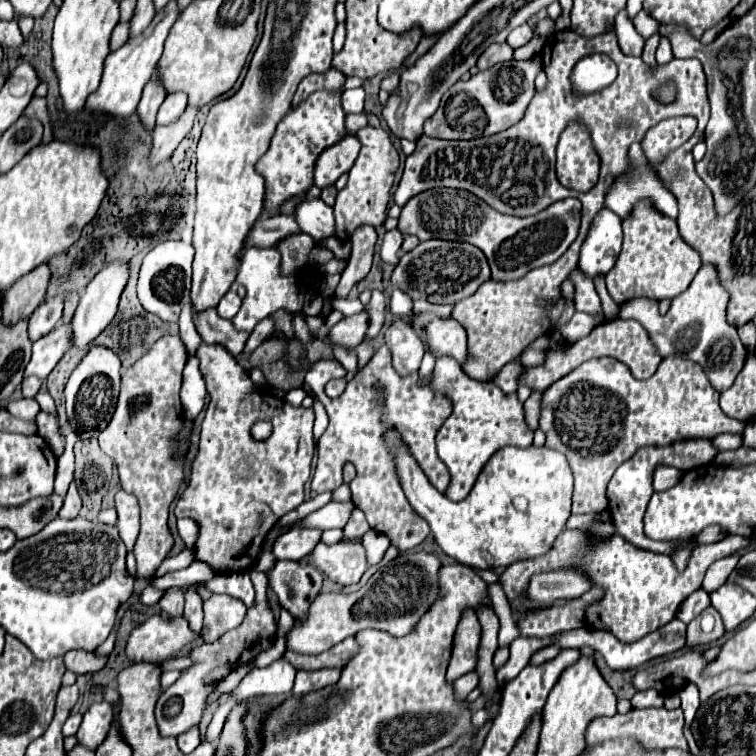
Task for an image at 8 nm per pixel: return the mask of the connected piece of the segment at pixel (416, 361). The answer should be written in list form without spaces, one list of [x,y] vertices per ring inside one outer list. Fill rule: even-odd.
[[[394,320],[386,330],[386,346],[392,352],[394,370],[400,376],[408,376],[420,368],[424,356],[424,344],[416,330],[404,320]]]

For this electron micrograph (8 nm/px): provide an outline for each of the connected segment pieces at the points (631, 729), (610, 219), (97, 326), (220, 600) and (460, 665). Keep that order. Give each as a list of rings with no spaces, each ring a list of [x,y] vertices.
[[[634,708],[626,714],[614,714],[614,716],[598,716],[594,718],[586,728],[586,750],[592,750],[594,746],[616,740],[616,738],[632,738],[636,740],[646,752],[650,750],[666,750],[666,748],[682,748],[690,750],[688,742],[684,738],[684,712],[682,708],[666,710],[666,708]]]
[[[602,208],[588,230],[588,236],[580,248],[580,268],[590,278],[596,274],[606,274],[620,252],[622,246],[622,226],[620,218],[610,212],[608,208]]]
[[[112,262],[106,268],[102,268],[86,286],[84,294],[80,296],[78,308],[74,312],[72,318],[72,340],[70,346],[74,348],[86,348],[116,316],[118,310],[118,300],[120,300],[120,292],[124,290],[128,280],[128,262]]]
[[[212,594],[204,602],[204,626],[202,626],[202,640],[214,642],[224,632],[238,628],[246,614],[246,606],[242,600],[232,598],[228,594]]]
[[[464,608],[462,618],[458,622],[458,628],[456,628],[456,636],[454,636],[454,652],[452,652],[452,658],[450,658],[448,672],[446,672],[448,682],[454,682],[462,674],[474,670],[478,644],[480,644],[478,618],[476,618],[474,610]]]

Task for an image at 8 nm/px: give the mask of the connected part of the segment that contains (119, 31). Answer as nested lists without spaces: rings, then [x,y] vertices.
[[[118,24],[110,38],[110,50],[118,50],[120,44],[124,44],[126,40],[128,40],[128,24]]]

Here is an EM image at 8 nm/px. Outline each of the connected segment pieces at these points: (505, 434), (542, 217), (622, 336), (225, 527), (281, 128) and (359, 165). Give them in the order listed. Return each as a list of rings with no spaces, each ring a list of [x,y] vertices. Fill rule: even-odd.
[[[436,360],[430,388],[452,402],[452,414],[436,434],[436,446],[440,460],[450,472],[450,484],[444,496],[458,502],[468,496],[480,470],[494,452],[504,446],[532,446],[532,430],[524,422],[524,410],[516,394],[506,396],[498,386],[470,378],[458,364],[454,364],[454,360]]]
[[[436,188],[406,202],[398,218],[398,228],[402,234],[418,236],[420,242],[430,238],[470,242],[486,254],[492,268],[492,280],[514,280],[514,276],[524,276],[538,266],[552,264],[568,250],[578,236],[580,210],[582,206],[576,198],[564,198],[550,204],[536,216],[516,218],[490,208],[484,200],[466,190]]]
[[[618,318],[596,326],[594,332],[590,332],[590,336],[580,338],[578,342],[570,344],[568,348],[546,350],[546,358],[544,358],[544,362],[540,366],[526,368],[526,372],[522,376],[522,384],[526,384],[532,392],[544,392],[550,384],[560,380],[564,374],[572,372],[582,362],[586,362],[590,358],[598,358],[598,356],[612,356],[612,358],[628,364],[634,378],[650,378],[656,372],[658,364],[662,362],[662,358],[658,356],[658,352],[654,352],[652,344],[650,344],[650,338],[646,336],[644,328],[638,324],[638,321]]]
[[[202,342],[196,350],[196,356],[200,360],[200,370],[204,374],[204,380],[206,380],[206,388],[208,388],[208,394],[210,394],[210,404],[208,404],[208,410],[206,410],[206,418],[202,422],[202,432],[200,432],[200,450],[198,450],[198,456],[192,464],[192,474],[190,474],[190,482],[188,482],[188,488],[184,490],[184,494],[180,496],[180,502],[176,504],[176,518],[182,518],[182,516],[188,516],[188,518],[194,518],[198,524],[200,524],[200,538],[196,542],[196,558],[202,560],[202,562],[208,562],[214,570],[218,572],[238,572],[238,570],[248,570],[254,566],[254,562],[258,560],[258,554],[262,550],[262,542],[268,534],[268,530],[284,516],[288,514],[290,510],[294,510],[296,506],[300,506],[304,502],[304,484],[306,480],[310,478],[310,470],[312,470],[312,456],[314,456],[314,434],[312,434],[312,426],[314,426],[314,410],[312,408],[302,408],[302,406],[290,406],[290,404],[284,404],[284,400],[280,398],[274,398],[270,394],[262,396],[262,392],[252,392],[252,380],[250,376],[244,372],[242,366],[236,364],[236,360],[232,358],[232,354],[220,346],[220,344],[206,344]],[[258,420],[266,420],[272,424],[272,434],[266,438],[266,440],[256,440],[250,430],[254,426],[254,422]]]
[[[314,92],[300,106],[296,106],[282,118],[272,136],[268,152],[256,164],[258,172],[268,182],[266,202],[270,202],[270,206],[266,206],[266,216],[274,216],[278,204],[312,186],[314,160],[324,148],[332,146],[342,136],[346,136],[346,130],[344,130],[344,110],[340,106],[340,94]]]
[[[367,126],[356,134],[362,144],[360,154],[350,168],[350,178],[346,188],[342,188],[336,196],[336,224],[334,236],[338,240],[350,240],[354,230],[360,224],[374,224],[380,226],[386,220],[386,206],[390,198],[390,188],[394,182],[394,172],[398,168],[398,152],[390,142],[390,134],[384,128]]]

